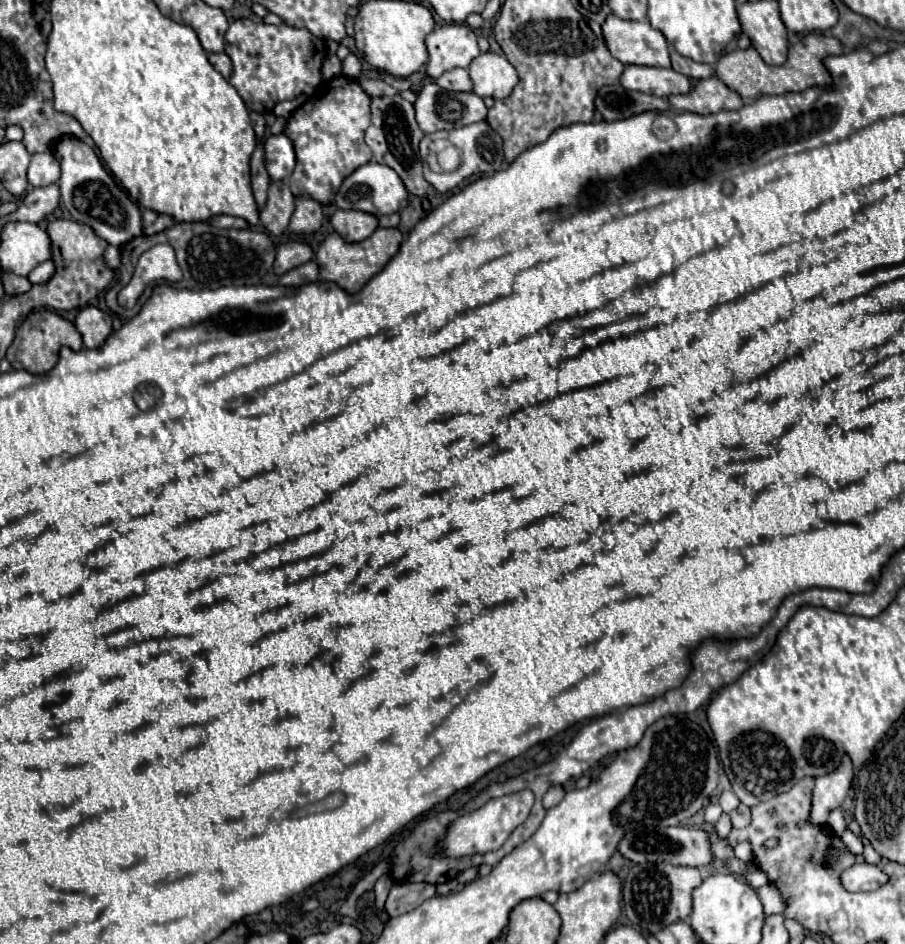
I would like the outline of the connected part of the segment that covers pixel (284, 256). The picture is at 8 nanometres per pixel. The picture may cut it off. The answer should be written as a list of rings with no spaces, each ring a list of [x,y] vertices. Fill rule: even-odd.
[[[288,242],[288,244],[280,246],[280,250],[276,252],[274,274],[282,276],[292,268],[296,268],[296,266],[300,266],[304,262],[310,262],[312,256],[314,254],[312,254],[308,244],[304,244],[304,242]]]

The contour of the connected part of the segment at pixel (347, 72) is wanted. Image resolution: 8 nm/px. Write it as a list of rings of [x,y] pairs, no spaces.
[[[350,54],[350,56],[342,62],[342,70],[344,70],[344,76],[348,76],[348,78],[358,78],[358,74],[360,74],[360,70],[362,70],[360,60],[358,60],[354,54]]]

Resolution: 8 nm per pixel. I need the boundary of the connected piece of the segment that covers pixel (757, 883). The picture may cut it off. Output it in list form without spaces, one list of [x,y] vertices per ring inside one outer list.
[[[748,870],[746,874],[742,874],[742,880],[744,880],[746,884],[750,884],[754,890],[758,890],[758,888],[762,888],[762,886],[768,884],[766,876],[764,876],[762,872],[758,872],[758,870]]]

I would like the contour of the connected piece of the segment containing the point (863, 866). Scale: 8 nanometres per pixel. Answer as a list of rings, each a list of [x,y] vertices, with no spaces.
[[[858,860],[854,866],[842,872],[840,880],[842,880],[842,886],[850,892],[866,892],[866,890],[876,890],[882,884],[886,884],[888,876],[884,874],[880,866]]]

